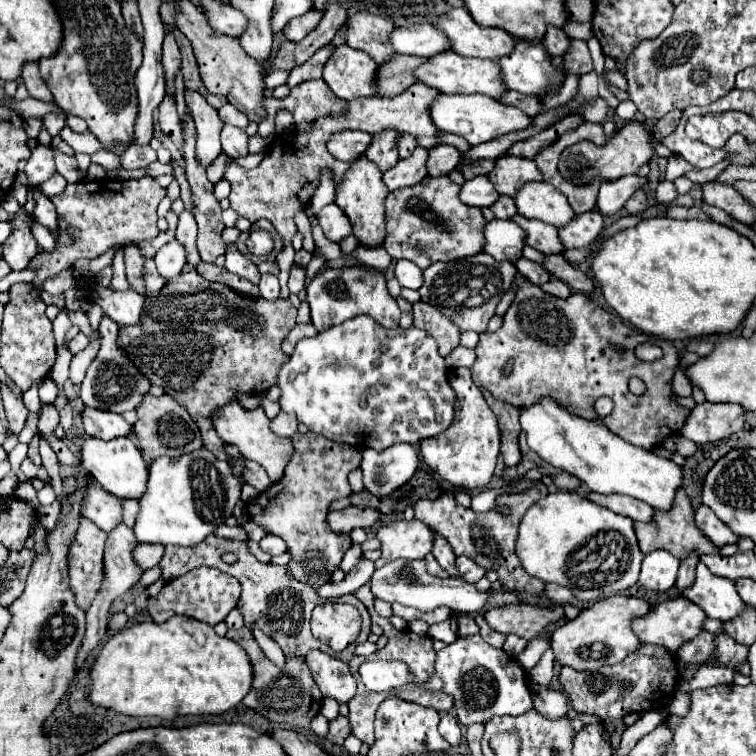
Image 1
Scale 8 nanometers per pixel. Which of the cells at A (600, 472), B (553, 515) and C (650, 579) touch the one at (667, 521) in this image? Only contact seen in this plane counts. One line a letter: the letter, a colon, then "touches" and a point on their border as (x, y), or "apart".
A: touches (672, 502)
B: touches (637, 539)
C: touches (665, 550)

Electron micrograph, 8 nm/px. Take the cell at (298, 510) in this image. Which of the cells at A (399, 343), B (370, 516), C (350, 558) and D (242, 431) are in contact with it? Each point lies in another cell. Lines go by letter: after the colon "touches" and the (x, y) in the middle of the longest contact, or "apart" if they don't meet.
A: touches (334, 440)
B: touches (331, 529)
C: touches (343, 555)
D: touches (287, 463)

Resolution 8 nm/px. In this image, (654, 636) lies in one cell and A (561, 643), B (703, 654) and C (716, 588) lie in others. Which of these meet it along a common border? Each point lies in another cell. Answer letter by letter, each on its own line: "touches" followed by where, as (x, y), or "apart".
A: touches (636, 617)
B: touches (688, 641)
C: touches (695, 604)

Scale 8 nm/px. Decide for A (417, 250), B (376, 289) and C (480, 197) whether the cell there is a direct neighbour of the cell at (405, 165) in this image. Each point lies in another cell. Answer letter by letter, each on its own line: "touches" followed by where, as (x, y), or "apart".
A: touches (408, 185)
B: apart
C: apart

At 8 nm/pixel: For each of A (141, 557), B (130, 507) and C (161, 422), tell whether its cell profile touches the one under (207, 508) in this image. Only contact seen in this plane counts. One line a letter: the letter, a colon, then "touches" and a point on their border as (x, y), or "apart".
A: touches (151, 543)
B: touches (137, 513)
C: touches (176, 456)

